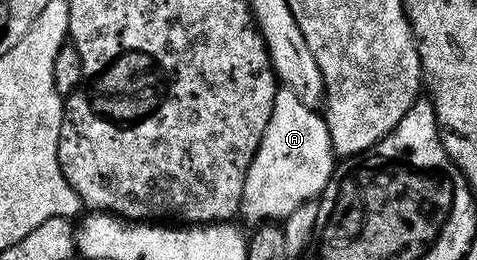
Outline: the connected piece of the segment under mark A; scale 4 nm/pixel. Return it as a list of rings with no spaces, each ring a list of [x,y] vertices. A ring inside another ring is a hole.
[[[288,89],[278,90],[275,105],[271,109],[271,121],[267,121],[263,141],[259,141],[259,149],[243,181],[240,214],[246,215],[253,225],[266,221],[283,221],[288,215],[295,213],[295,209],[299,209],[301,203],[320,196],[333,175],[334,166],[335,152],[324,118],[314,108],[303,105],[303,101],[295,97],[295,93],[291,93]]]

